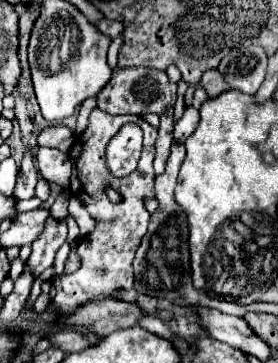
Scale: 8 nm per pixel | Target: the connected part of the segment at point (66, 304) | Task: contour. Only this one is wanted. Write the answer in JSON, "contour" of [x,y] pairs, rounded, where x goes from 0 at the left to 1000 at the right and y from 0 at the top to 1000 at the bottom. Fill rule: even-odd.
{"contour":[[[353,295],[324,311],[317,355],[295,372],[273,377],[273,394],[252,416],[252,444],[266,455],[252,521],[302,559],[302,570],[324,581],[324,592],[345,609],[345,625],[324,647],[288,658],[288,669],[273,675],[273,697],[288,702],[288,741],[259,758],[223,758],[223,763],[187,769],[187,791],[201,796],[194,846],[209,851],[209,879],[187,895],[201,906],[273,912],[273,906],[245,901],[237,873],[252,873],[302,835],[381,829],[424,796],[446,796],[446,802],[482,796],[475,719],[482,719],[482,702],[489,702],[489,686],[496,686],[511,653],[525,647],[532,609],[540,609],[540,587],[525,581],[518,554],[532,543],[554,543],[554,488],[561,482],[554,482],[554,466],[547,466],[547,444],[554,444],[554,427],[561,427],[561,410],[554,410],[561,377],[568,377],[568,355],[554,355],[540,339],[511,333],[500,320],[396,317],[396,311],[374,311]],[[464,336],[496,339],[518,355],[511,433],[504,433],[496,466],[475,482],[460,482],[446,493],[410,493],[410,488],[396,488],[388,466],[367,460],[367,416],[374,416],[381,394],[410,377],[410,366],[439,344]],[[381,515],[417,521],[439,537],[439,554],[403,559],[381,543]]]}

